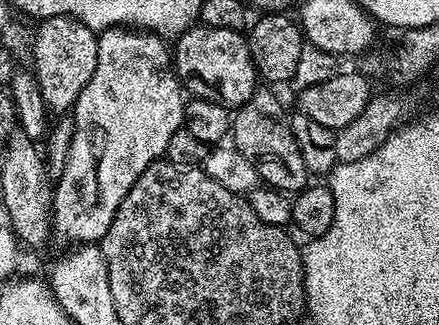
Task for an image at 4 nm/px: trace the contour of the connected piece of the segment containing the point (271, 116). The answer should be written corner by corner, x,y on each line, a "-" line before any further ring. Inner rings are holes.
258,88
247,103
236,108
231,119
231,141
235,149
251,160
264,184
293,195
308,186
311,175
295,142
288,111
286,113
280,99
267,89
270,88

